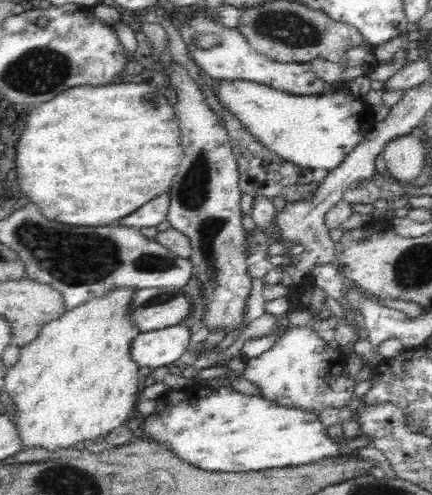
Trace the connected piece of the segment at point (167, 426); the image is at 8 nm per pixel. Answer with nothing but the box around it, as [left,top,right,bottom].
[142,385,372,473]

